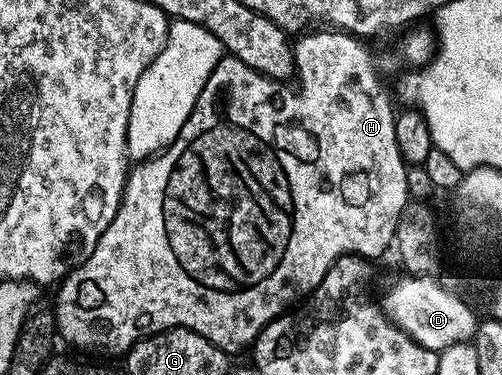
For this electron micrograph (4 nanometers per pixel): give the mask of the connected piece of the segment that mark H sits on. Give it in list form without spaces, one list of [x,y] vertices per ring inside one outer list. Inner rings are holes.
[[[320,27],[297,36],[294,41],[296,89],[291,89],[291,84],[283,81],[263,77],[258,71],[246,67],[246,63],[237,57],[221,57],[210,79],[206,79],[206,87],[202,87],[202,95],[198,95],[198,103],[194,103],[194,111],[186,119],[180,134],[163,151],[141,160],[137,164],[140,166],[129,172],[120,206],[110,227],[102,231],[102,239],[98,239],[96,246],[85,256],[88,258],[59,282],[60,290],[56,293],[54,306],[59,340],[76,349],[85,349],[88,353],[105,353],[108,357],[116,357],[119,353],[120,356],[127,354],[136,346],[136,342],[154,333],[162,333],[166,329],[189,329],[214,343],[223,353],[235,355],[244,348],[245,352],[275,317],[314,292],[318,283],[322,283],[326,271],[339,257],[355,255],[373,259],[382,256],[388,248],[391,250],[396,239],[396,228],[400,226],[400,216],[410,204],[406,191],[408,165],[398,151],[397,110],[392,109],[390,85],[384,82],[376,66],[375,55],[364,45],[367,44],[361,38],[331,27]]]

